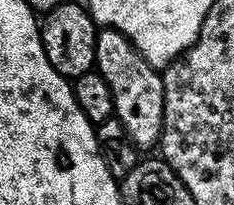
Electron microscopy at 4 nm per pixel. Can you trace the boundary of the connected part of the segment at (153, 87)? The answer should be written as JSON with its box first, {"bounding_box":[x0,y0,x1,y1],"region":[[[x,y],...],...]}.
{"bounding_box":[95,27,163,148],"region":[[[111,27],[96,30],[95,33],[95,66],[101,77],[105,77],[105,85],[109,85],[109,93],[113,93],[115,106],[114,118],[125,125],[125,133],[135,142],[136,147],[154,148],[161,137],[163,128],[163,76],[156,68],[141,57],[141,53],[120,31]]]}

